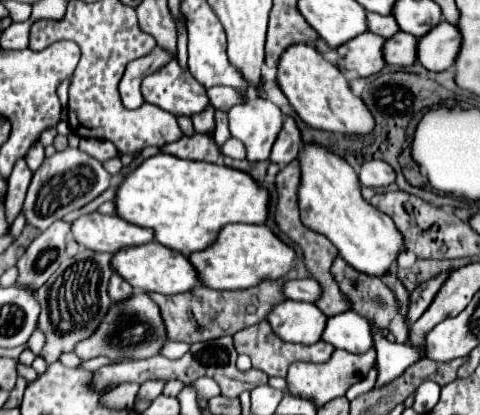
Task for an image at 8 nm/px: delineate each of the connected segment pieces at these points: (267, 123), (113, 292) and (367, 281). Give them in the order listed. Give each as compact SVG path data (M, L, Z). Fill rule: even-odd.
M252 96L246 104L232 106L228 110L230 134L246 146L246 160L268 160L272 144L282 128L284 116L280 108L260 96Z
M114 274L110 278L110 284L108 284L108 296L112 302L122 302L126 300L126 296L132 296L134 290L130 288L130 284L126 284L118 274Z
M340 256L334 260L332 270L330 270L336 278L336 282L340 284L340 290L346 294L346 298L352 302L352 310L358 312L360 316L374 320L378 328L388 328L392 330L392 334L396 336L396 342L408 342L408 326L404 322L404 318L398 314L398 302L394 298L394 292L382 282L380 276L366 276L354 268L350 268L350 264L346 264Z

